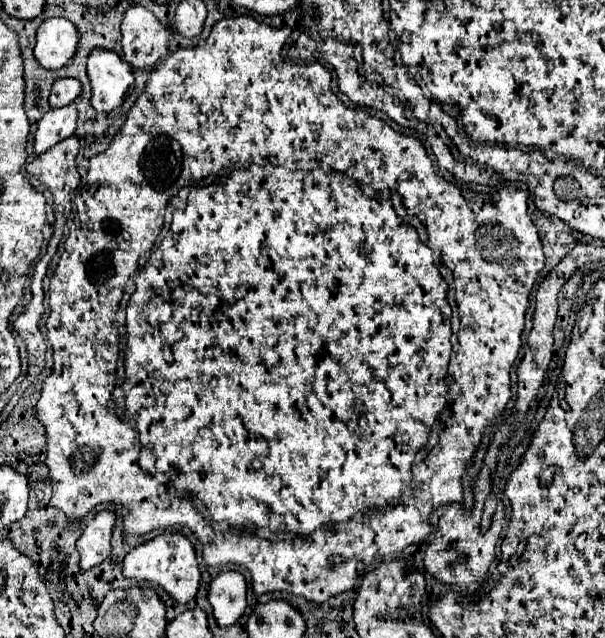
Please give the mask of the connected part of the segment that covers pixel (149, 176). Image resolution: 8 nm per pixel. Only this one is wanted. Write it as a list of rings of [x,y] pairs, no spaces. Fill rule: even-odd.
[[[236,16],[236,18],[224,18],[224,20],[220,20],[220,22],[216,22],[216,24],[214,24],[214,26],[212,26],[212,32],[210,32],[210,36],[208,36],[208,40],[206,40],[206,44],[204,44],[204,46],[200,46],[200,48],[180,48],[180,50],[176,50],[176,52],[174,52],[174,54],[170,54],[170,56],[168,56],[168,58],[166,58],[166,60],[162,60],[162,62],[160,62],[160,64],[158,64],[158,66],[156,66],[156,68],[154,68],[154,70],[152,70],[152,74],[150,74],[150,80],[148,80],[148,82],[146,82],[146,88],[144,88],[144,92],[142,92],[142,94],[140,94],[140,96],[138,96],[138,100],[136,100],[136,102],[134,102],[134,106],[132,106],[132,108],[130,108],[130,112],[128,112],[128,118],[126,118],[126,122],[124,122],[124,126],[122,126],[122,128],[120,128],[120,132],[118,132],[118,134],[116,134],[116,136],[114,136],[114,140],[112,140],[112,142],[110,142],[110,146],[108,146],[108,148],[106,148],[106,150],[104,150],[104,152],[100,152],[100,154],[98,154],[98,156],[90,156],[90,168],[88,168],[88,182],[86,182],[86,186],[82,186],[82,190],[80,190],[80,196],[78,196],[78,198],[76,198],[76,208],[78,208],[78,212],[76,212],[76,218],[74,218],[74,222],[72,222],[72,226],[70,226],[70,234],[68,234],[68,238],[66,238],[66,244],[64,244],[64,254],[62,254],[62,258],[60,258],[60,262],[58,262],[58,268],[56,268],[56,276],[54,276],[54,278],[52,278],[52,280],[54,280],[54,288],[50,288],[50,290],[48,290],[48,294],[50,294],[50,310],[52,310],[52,312],[50,312],[50,318],[48,318],[48,342],[50,342],[50,344],[52,344],[52,350],[54,350],[54,366],[52,366],[52,368],[54,368],[54,370],[52,370],[52,374],[50,374],[50,378],[48,378],[48,380],[46,380],[46,382],[44,382],[44,388],[42,388],[42,394],[40,394],[40,400],[38,400],[38,404],[36,404],[36,418],[38,418],[38,420],[40,420],[40,424],[42,424],[42,426],[44,426],[44,428],[46,428],[46,466],[48,466],[48,470],[50,470],[50,476],[52,476],[52,506],[54,506],[54,508],[58,508],[58,510],[60,510],[60,512],[64,512],[64,514],[66,514],[66,516],[68,516],[68,518],[72,518],[72,520],[82,520],[82,518],[84,518],[84,516],[86,516],[86,514],[88,514],[88,512],[92,512],[92,510],[94,510],[94,508],[96,508],[96,506],[98,506],[98,504],[104,504],[104,502],[110,502],[110,504],[116,504],[116,506],[122,506],[122,520],[124,520],[124,522],[122,522],[122,524],[124,524],[124,526],[122,526],[122,530],[124,530],[124,534],[126,534],[126,536],[142,536],[142,534],[148,534],[148,532],[152,532],[152,530],[156,530],[156,528],[166,528],[166,526],[188,526],[188,528],[190,528],[190,530],[192,530],[192,532],[194,532],[194,536],[196,536],[196,538],[198,538],[198,540],[200,540],[200,542],[202,542],[202,546],[204,546],[204,548],[202,548],[202,558],[204,558],[204,562],[206,562],[206,564],[208,564],[208,566],[214,566],[214,568],[218,568],[218,566],[222,566],[222,564],[226,564],[226,562],[232,562],[232,564],[240,564],[240,566],[242,566],[242,564],[244,564],[244,566],[246,566],[246,568],[248,568],[248,572],[250,572],[250,574],[252,574],[252,590],[254,590],[254,594],[256,594],[256,596],[262,596],[262,594],[266,594],[266,592],[278,592],[278,590],[280,590],[280,592],[288,592],[288,594],[294,594],[294,596],[302,596],[302,598],[306,598],[306,600],[308,600],[308,602],[314,602],[314,604],[324,604],[324,602],[326,602],[326,600],[330,600],[330,598],[332,598],[332,596],[336,596],[336,594],[340,594],[340,592],[346,592],[346,590],[354,590],[354,586],[356,586],[356,580],[358,580],[358,576],[360,576],[360,568],[362,568],[362,566],[368,566],[368,564],[372,564],[372,562],[374,562],[374,560],[376,560],[376,558],[384,558],[384,556],[386,556],[386,554],[390,554],[390,556],[392,556],[392,558],[398,558],[398,556],[400,556],[400,554],[402,554],[402,552],[404,552],[404,548],[408,548],[408,546],[412,546],[412,544],[420,544],[420,542],[424,542],[424,540],[426,540],[426,538],[430,538],[430,534],[432,534],[432,524],[430,524],[430,516],[432,516],[432,512],[434,512],[434,510],[436,510],[436,508],[440,508],[440,506],[446,506],[446,504],[450,504],[450,502],[458,502],[458,504],[462,504],[462,500],[464,500],[464,494],[462,494],[462,476],[464,476],[464,474],[466,474],[466,470],[470,470],[470,466],[472,466],[472,456],[474,456],[474,454],[476,454],[476,450],[478,450],[478,446],[480,446],[480,442],[482,442],[482,436],[484,436],[484,430],[486,430],[486,428],[488,428],[488,426],[490,426],[490,424],[492,424],[492,422],[494,422],[494,420],[496,420],[496,418],[498,418],[498,416],[502,416],[502,414],[504,414],[504,408],[506,408],[506,404],[508,404],[508,402],[510,402],[510,398],[512,398],[512,390],[510,390],[510,370],[512,370],[512,364],[514,364],[514,360],[516,360],[516,356],[518,356],[518,350],[520,350],[520,344],[522,344],[522,342],[520,342],[520,334],[522,334],[522,330],[524,330],[524,322],[526,322],[526,320],[524,320],[524,316],[526,316],[526,310],[528,310],[528,304],[530,304],[530,298],[528,298],[528,296],[530,296],[530,292],[532,292],[532,288],[534,288],[534,284],[536,284],[536,280],[538,280],[538,278],[540,278],[540,272],[542,272],[542,270],[544,270],[544,266],[546,266],[546,256],[544,256],[544,252],[542,252],[542,242],[540,242],[540,236],[538,236],[538,230],[536,230],[536,226],[534,226],[534,224],[532,224],[532,220],[530,220],[530,216],[528,216],[528,206],[526,206],[526,202],[528,202],[528,190],[520,190],[520,188],[512,188],[512,186],[510,186],[510,188],[500,188],[500,190],[496,190],[496,192],[492,192],[492,194],[486,194],[486,188],[480,188],[480,186],[472,186],[472,188],[468,188],[468,186],[454,186],[454,184],[450,184],[450,182],[446,182],[446,180],[444,180],[444,178],[442,178],[442,176],[440,176],[440,174],[436,174],[436,172],[434,172],[434,170],[430,170],[430,164],[432,164],[432,160],[430,160],[430,158],[428,158],[428,154],[426,154],[426,150],[424,150],[424,146],[422,146],[422,142],[420,142],[420,140],[416,140],[416,138],[415,138],[415,137],[414,137],[414,136],[406,136],[406,134],[401,134],[401,133],[400,133],[400,132],[396,132],[396,130],[394,130],[394,128],[390,128],[390,126],[388,126],[388,124],[386,124],[386,122],[382,122],[382,120],[378,120],[378,118],[372,118],[372,116],[368,116],[368,114],[364,114],[364,112],[356,112],[356,110],[350,110],[350,108],[348,108],[348,106],[344,106],[344,104],[342,104],[342,102],[340,102],[340,100],[338,100],[338,96],[336,96],[336,94],[334,94],[334,92],[332,92],[332,90],[330,90],[330,80],[332,80],[332,76],[330,76],[330,72],[328,72],[328,70],[326,70],[326,68],[324,68],[324,66],[322,66],[322,64],[320,64],[320,63],[319,63],[319,62],[314,62],[314,63],[312,63],[312,64],[286,64],[286,62],[284,62],[284,60],[282,60],[282,58],[280,58],[280,52],[282,52],[282,46],[284,46],[284,42],[286,42],[286,40],[288,40],[288,36],[290,36],[290,28],[272,28],[272,26],[268,26],[268,24],[264,24],[264,22],[258,22],[258,20],[254,20],[254,18],[252,18],[252,16]],[[322,144],[328,144],[328,146],[330,146],[330,150],[328,150],[328,152],[322,152],[322,156],[320,156],[320,158],[322,158],[322,162],[324,162],[324,164],[328,164],[328,166],[330,166],[330,168],[334,168],[334,170],[338,170],[338,172],[342,172],[342,174],[344,174],[344,172],[348,172],[348,174],[350,174],[350,176],[362,176],[362,184],[370,184],[370,180],[372,180],[372,181],[371,181],[371,183],[373,183],[373,186],[365,186],[365,187],[363,187],[363,186],[362,186],[362,185],[361,185],[361,184],[360,184],[360,186],[361,186],[361,188],[358,188],[358,186],[356,186],[356,184],[346,184],[346,182],[344,182],[344,178],[342,178],[342,176],[338,176],[338,172],[332,172],[332,174],[328,174],[328,172],[324,172],[324,170],[322,170],[322,168],[316,168],[316,170],[312,170],[312,172],[302,172],[302,170],[288,170],[288,168],[286,168],[286,166],[274,166],[274,164],[266,164],[266,163],[268,163],[268,162],[276,162],[276,164],[284,164],[284,162],[292,162],[292,160],[306,160],[306,148],[322,148]],[[238,162],[242,162],[242,165],[243,165],[243,167],[241,167],[241,169],[242,169],[242,170],[234,170],[234,172],[231,172],[231,171],[233,171],[233,167],[232,167],[232,166],[234,166],[234,164],[238,164]],[[186,184],[194,184],[194,186],[192,186],[192,190],[190,190],[190,194],[188,194],[188,202],[186,202],[186,208],[184,208],[184,210],[174,210],[174,214],[172,214],[172,224],[170,224],[170,228],[168,228],[168,232],[166,232],[166,236],[164,236],[164,238],[162,238],[162,242],[160,242],[160,246],[158,246],[158,250],[156,250],[156,252],[154,252],[154,254],[152,254],[152,256],[150,256],[150,258],[148,258],[148,262],[146,262],[146,264],[144,264],[144,268],[142,268],[142,270],[140,270],[140,272],[138,272],[138,276],[136,276],[136,278],[134,278],[134,282],[136,282],[136,290],[134,290],[134,292],[132,292],[132,296],[130,296],[130,300],[128,300],[128,306],[126,306],[126,352],[124,352],[124,344],[122,344],[122,332],[124,332],[124,310],[122,310],[122,308],[120,308],[120,298],[122,298],[122,292],[124,292],[124,287],[125,287],[125,285],[126,285],[126,283],[127,283],[127,282],[128,282],[128,280],[129,280],[129,278],[130,278],[130,276],[131,276],[131,274],[133,274],[133,273],[135,273],[135,272],[136,272],[136,271],[137,271],[137,270],[138,270],[138,258],[140,258],[140,256],[142,256],[142,254],[146,254],[146,252],[148,252],[148,250],[150,250],[150,248],[152,248],[152,244],[154,244],[154,240],[156,240],[156,236],[158,236],[158,232],[160,232],[160,230],[162,230],[162,222],[164,222],[164,208],[166,208],[166,202],[168,202],[168,200],[170,200],[170,198],[172,198],[172,196],[174,196],[174,194],[178,194],[178,192],[180,192],[180,188],[182,188],[182,186],[186,186]],[[380,191],[383,191],[383,196],[380,196],[380,198],[381,198],[381,199],[382,199],[382,198],[386,198],[386,199],[388,199],[388,197],[389,197],[389,198],[391,198],[391,197],[392,197],[392,195],[393,195],[393,193],[391,193],[391,192],[392,192],[392,191],[396,191],[396,192],[398,192],[398,194],[400,194],[400,196],[402,196],[402,202],[404,202],[404,208],[405,208],[405,212],[406,212],[406,213],[405,213],[405,216],[404,216],[404,217],[405,217],[405,218],[406,218],[406,219],[405,219],[405,220],[407,220],[407,221],[409,221],[409,223],[410,223],[410,224],[402,224],[402,220],[398,220],[398,214],[396,214],[396,210],[394,210],[394,206],[392,206],[392,202],[390,202],[390,200],[380,200],[380,198],[376,198],[376,195],[377,195],[377,193],[378,193],[378,192],[380,192]],[[422,224],[424,224],[424,226],[425,226],[425,229],[426,229],[426,228],[428,228],[428,235],[426,235],[426,234],[427,234],[427,233],[426,233],[426,231],[425,231],[425,232],[424,232],[424,241],[423,241],[423,242],[422,242],[422,240],[420,240],[420,236],[418,236],[418,233],[419,233],[419,232],[420,232],[420,230],[421,230],[421,229],[422,229],[422,228],[423,228],[423,225],[422,225]],[[428,236],[430,236],[430,246],[432,246],[432,248],[438,248],[438,254],[440,254],[440,262],[442,262],[442,264],[446,264],[446,266],[448,266],[448,268],[450,268],[450,270],[452,270],[452,274],[454,274],[454,282],[456,282],[456,292],[458,292],[458,294],[456,294],[456,302],[458,302],[458,310],[460,310],[460,320],[462,320],[462,328],[460,328],[460,332],[458,332],[458,344],[456,344],[456,346],[454,346],[454,350],[456,350],[456,360],[458,360],[458,368],[460,368],[460,378],[457,378],[457,376],[454,376],[454,377],[453,377],[453,376],[451,376],[451,375],[450,375],[450,374],[448,374],[448,362],[450,362],[450,354],[452,354],[452,344],[450,344],[450,336],[452,336],[452,324],[450,324],[450,316],[452,316],[452,308],[450,308],[450,304],[448,304],[448,282],[446,282],[446,280],[444,280],[444,276],[442,276],[442,274],[440,274],[440,268],[438,268],[438,266],[436,266],[436,262],[434,262],[434,252],[430,252],[430,248],[426,248],[426,244],[424,244],[424,243],[425,243],[425,242],[427,242],[427,240],[428,240]],[[120,384],[122,384],[122,390],[124,390],[124,408],[126,408],[126,412],[128,412],[128,414],[130,414],[130,416],[132,416],[132,418],[134,418],[134,422],[136,422],[136,430],[138,430],[138,434],[140,434],[140,443],[139,443],[139,439],[138,439],[138,434],[136,434],[136,430],[134,430],[134,424],[132,424],[132,422],[126,422],[126,418],[124,418],[124,408],[122,408],[122,404],[120,404],[120,402],[114,402],[114,400],[112,400],[112,394],[118,394],[118,396],[120,396],[120,394],[122,394],[122,390],[120,390]],[[448,404],[452,404],[452,412],[454,412],[454,414],[452,414],[452,418],[450,418],[450,420],[448,420],[448,424],[446,424],[446,428],[444,428],[444,430],[442,430],[442,434],[440,434],[440,444],[438,444],[438,446],[436,446],[436,448],[428,448],[428,458],[426,458],[426,466],[418,466],[418,468],[414,468],[414,474],[416,474],[416,478],[414,478],[414,474],[412,474],[412,462],[414,462],[414,458],[416,458],[416,454],[418,454],[418,452],[420,452],[420,450],[424,450],[424,448],[426,448],[426,446],[428,446],[428,438],[430,438],[430,432],[432,432],[432,424],[434,424],[434,422],[438,422],[438,420],[440,420],[440,416],[442,416],[442,412],[444,412],[444,410],[446,410],[446,408],[448,408]],[[167,476],[168,476],[168,478],[170,478],[170,480],[172,480],[172,488],[168,488],[168,486],[167,486],[167,481],[168,481],[168,478],[167,478]],[[412,480],[414,480],[414,490],[412,490],[412,491],[411,491],[411,493],[410,493],[410,495],[408,495],[408,496],[405,496],[405,497],[402,497],[402,498],[400,498],[400,496],[404,496],[404,492],[406,492],[406,490],[408,490],[408,488],[410,488],[410,484],[412,484]],[[210,516],[212,516],[212,522],[228,522],[228,528],[230,528],[230,530],[224,530],[224,532],[218,532],[218,530],[216,530],[216,532],[214,532],[214,528],[212,528],[212,522],[210,522]]]

